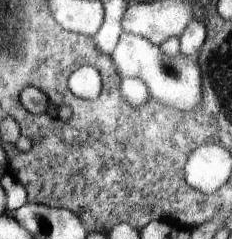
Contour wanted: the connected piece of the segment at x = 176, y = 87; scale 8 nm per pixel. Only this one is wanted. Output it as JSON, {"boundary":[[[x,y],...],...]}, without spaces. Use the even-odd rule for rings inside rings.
{"boundary":[[[122,31],[117,47],[110,55],[121,78],[138,78],[143,81],[149,96],[165,106],[177,107],[181,112],[193,111],[201,103],[202,78],[197,60],[189,60],[179,53],[175,58],[165,56],[159,46],[132,32]]]}

